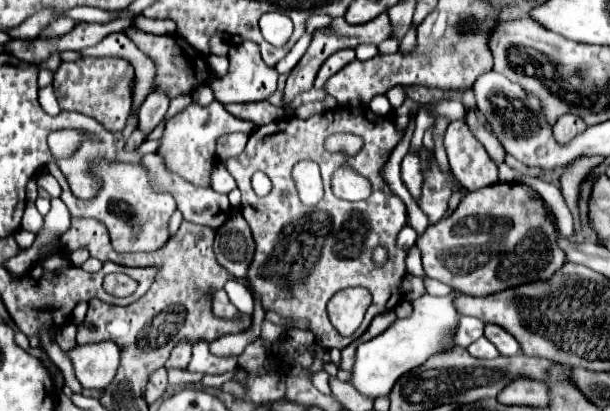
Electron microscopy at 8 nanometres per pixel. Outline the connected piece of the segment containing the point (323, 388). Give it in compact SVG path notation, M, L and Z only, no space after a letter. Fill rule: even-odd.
M321 371L321 373L311 373L309 379L311 379L311 383L313 383L321 393L331 395L331 389L329 389L329 383L327 383L327 373L325 373L325 371Z

